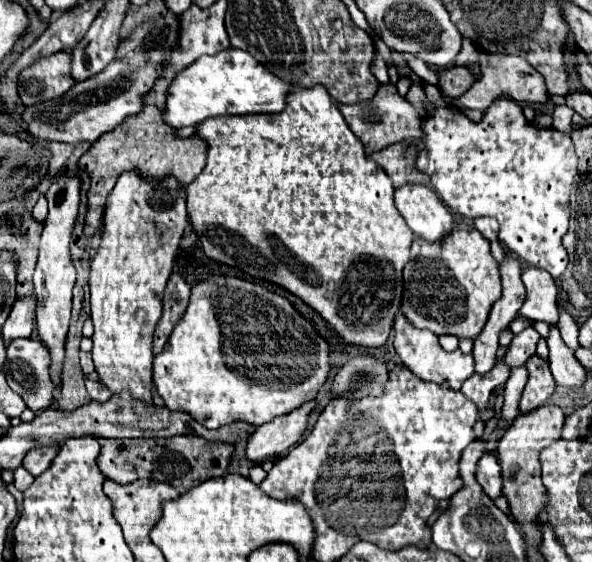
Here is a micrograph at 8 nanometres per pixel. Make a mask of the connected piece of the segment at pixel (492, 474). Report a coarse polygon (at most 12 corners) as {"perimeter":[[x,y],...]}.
{"perimeter":[[494,455],[478,461],[478,483],[492,499],[502,493],[500,463]]}

